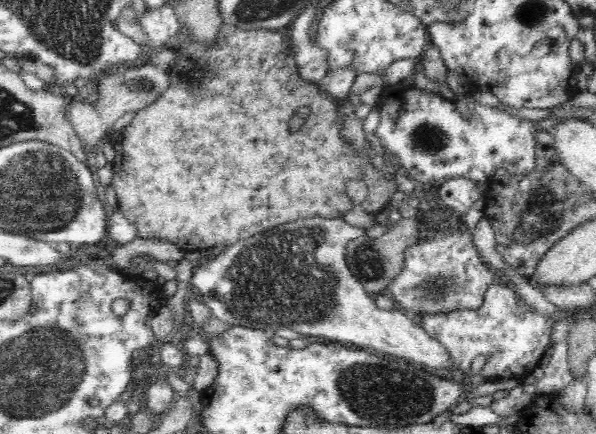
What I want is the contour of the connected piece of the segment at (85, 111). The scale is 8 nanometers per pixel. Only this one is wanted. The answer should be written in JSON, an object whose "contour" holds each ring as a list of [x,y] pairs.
{"contour":[[[141,61],[129,64],[99,79],[100,98],[92,104],[83,103],[81,97],[67,101],[66,115],[74,125],[85,150],[93,153],[104,144],[105,137],[117,119],[121,119],[127,111],[136,111],[152,104],[170,86],[169,70],[159,68],[155,64]]]}

